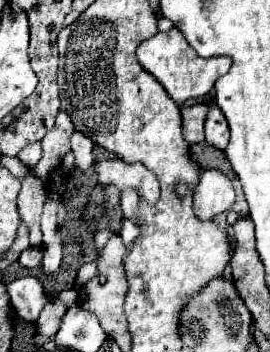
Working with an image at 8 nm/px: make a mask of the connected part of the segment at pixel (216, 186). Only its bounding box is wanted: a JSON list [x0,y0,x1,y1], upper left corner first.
[193,169,235,221]

